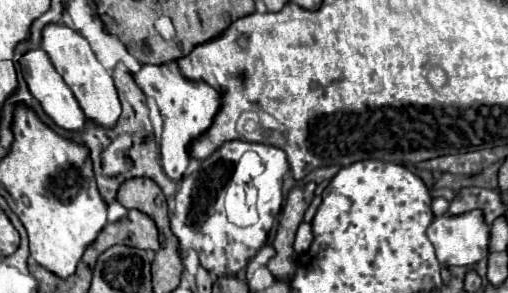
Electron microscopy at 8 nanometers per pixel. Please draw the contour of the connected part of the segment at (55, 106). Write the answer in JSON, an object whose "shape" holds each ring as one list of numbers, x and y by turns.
{"shape":[[35,48,35,50,25,52,25,54,21,56,21,60,19,60,19,66,21,66,21,74,23,74,25,82,27,82,29,92,41,102,43,110,49,114,49,118,51,118,57,126,61,126,61,128,65,128,65,130,79,130,79,128,83,128,83,124,85,124,83,110,79,108,79,102,75,100,71,88,63,82,63,78,61,78,61,76,57,74,57,70,53,68,53,64,51,64,51,60,49,60,49,56,47,56,45,50]]}

